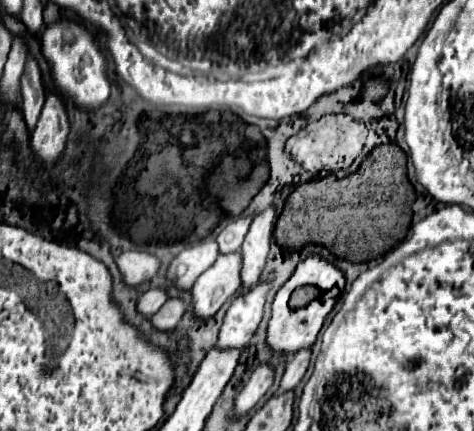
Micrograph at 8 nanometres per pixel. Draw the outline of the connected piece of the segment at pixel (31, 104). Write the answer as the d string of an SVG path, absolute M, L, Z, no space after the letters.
M29 57L25 63L21 91L23 91L23 119L27 125L27 131L31 133L39 121L39 115L41 115L41 109L45 103L41 71L39 71L39 65L33 57Z

